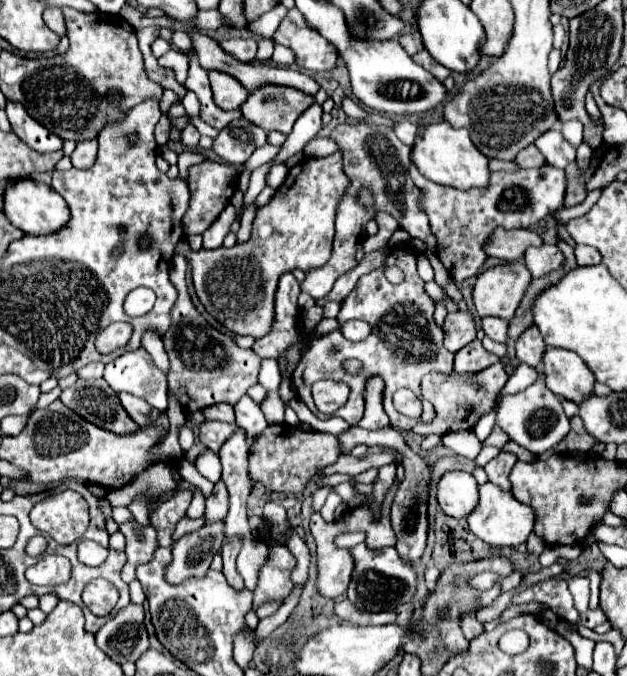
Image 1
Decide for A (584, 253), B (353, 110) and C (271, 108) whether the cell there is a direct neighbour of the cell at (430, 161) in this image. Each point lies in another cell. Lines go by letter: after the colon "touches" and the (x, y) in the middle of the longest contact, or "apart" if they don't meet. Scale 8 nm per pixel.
A: apart
B: apart
C: apart

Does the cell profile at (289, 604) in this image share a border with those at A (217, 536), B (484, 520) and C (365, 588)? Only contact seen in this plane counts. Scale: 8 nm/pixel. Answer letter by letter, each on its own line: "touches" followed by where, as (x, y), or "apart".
A: apart
B: apart
C: apart

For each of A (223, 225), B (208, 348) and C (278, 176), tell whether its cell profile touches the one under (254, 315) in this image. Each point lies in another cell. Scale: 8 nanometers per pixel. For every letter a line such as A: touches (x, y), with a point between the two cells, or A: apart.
A: touches (212, 248)
B: touches (185, 257)
C: touches (283, 180)

